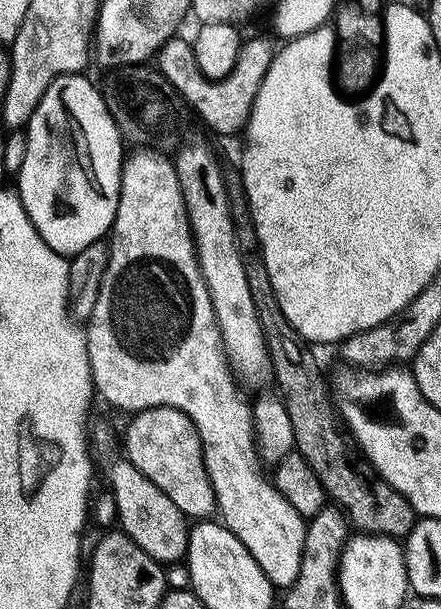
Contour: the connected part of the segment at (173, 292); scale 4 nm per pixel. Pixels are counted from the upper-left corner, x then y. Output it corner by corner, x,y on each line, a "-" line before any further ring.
134,150
125,157
122,165
122,181
120,182
120,194
116,206
116,218
110,240
110,257
106,260
106,269
100,272
100,292
96,298
96,310
92,310
88,323
85,325
86,345
88,346
88,362
90,373
94,379
94,390
99,397
102,396
114,408
119,408
125,414
143,412
145,408
175,408
184,414
196,426
198,437
202,443
202,457
208,478
214,487
214,499
220,520
248,548
248,553
260,566
275,589
285,590
296,582
296,574
300,574
300,558
304,554
304,538
306,537
307,521
302,520
299,509
291,500
281,496
262,471
258,450
255,443
254,420
251,405
242,397
243,389
234,375
233,368
226,358
226,351
222,345
220,326
216,322
216,314
212,306
212,298
208,294
208,286
202,277
202,271
198,265
198,251
194,249
194,232
190,228
190,219
186,213
184,194
180,190
178,175
174,169
173,159
169,155
161,156
158,150

